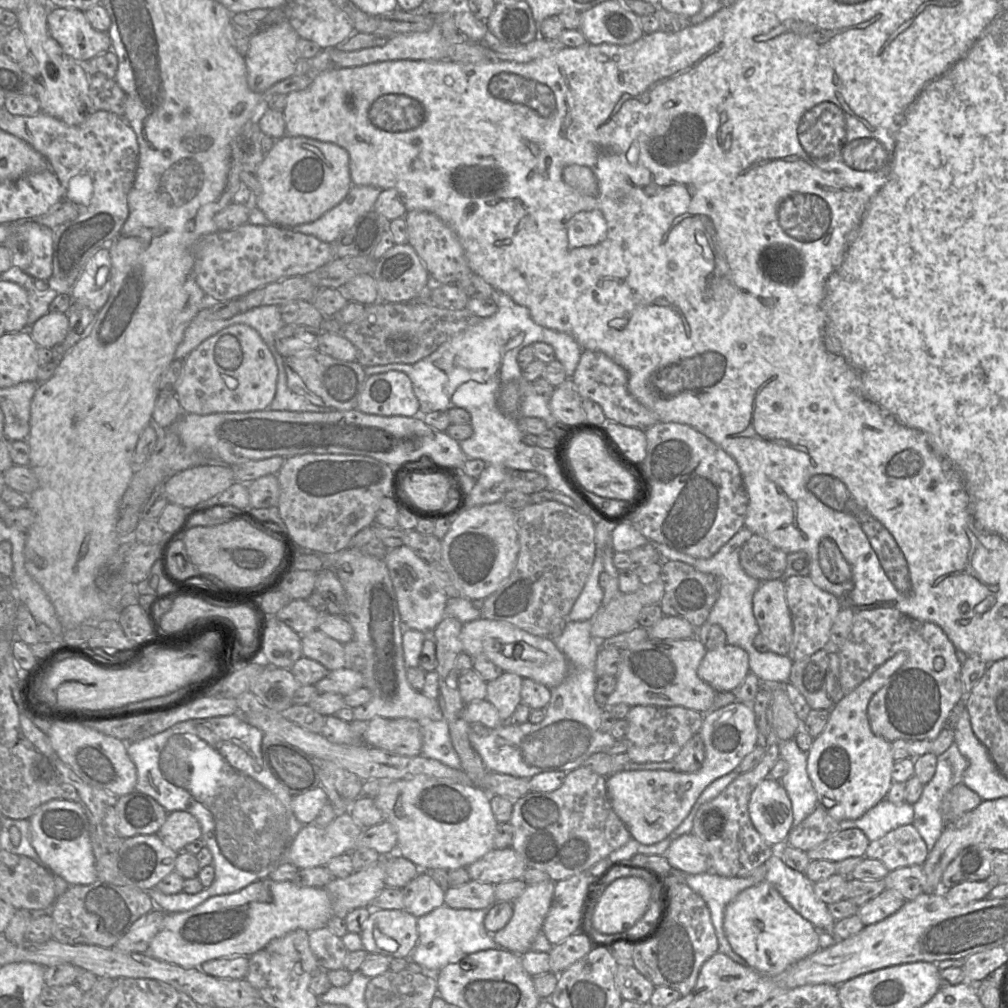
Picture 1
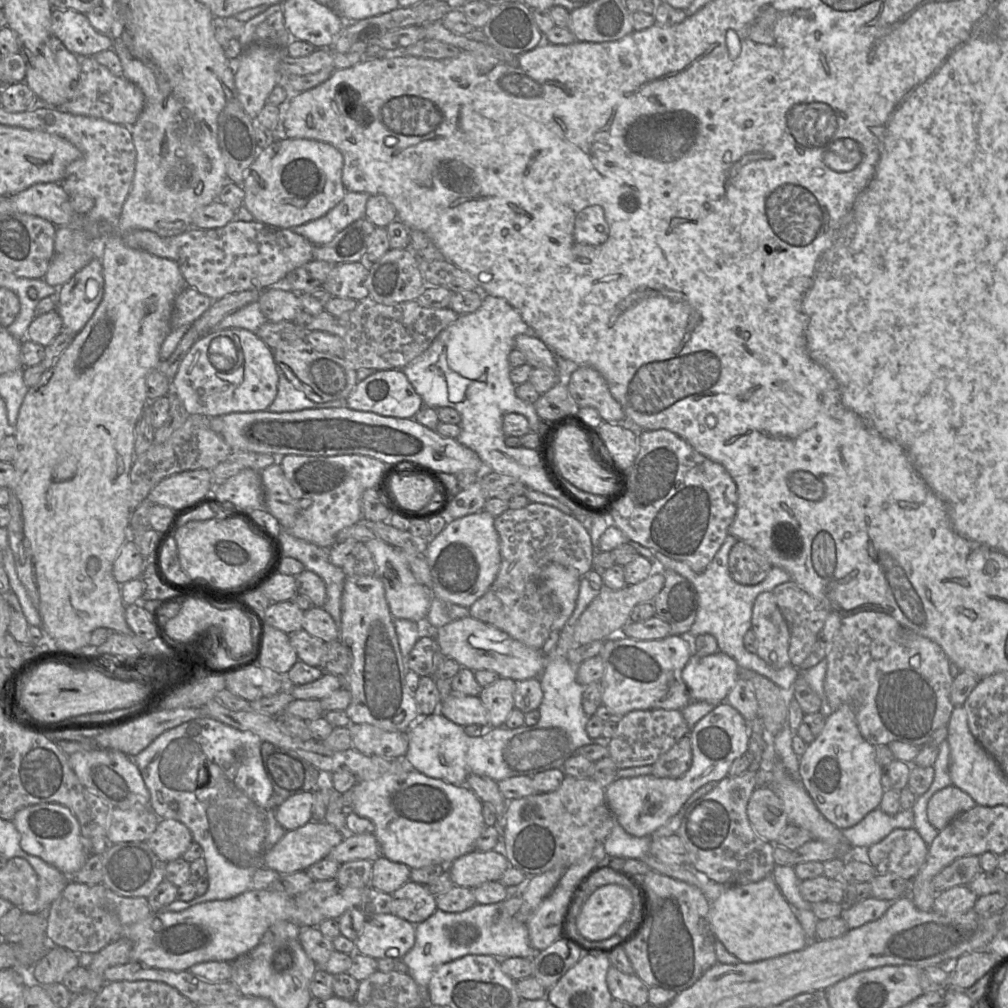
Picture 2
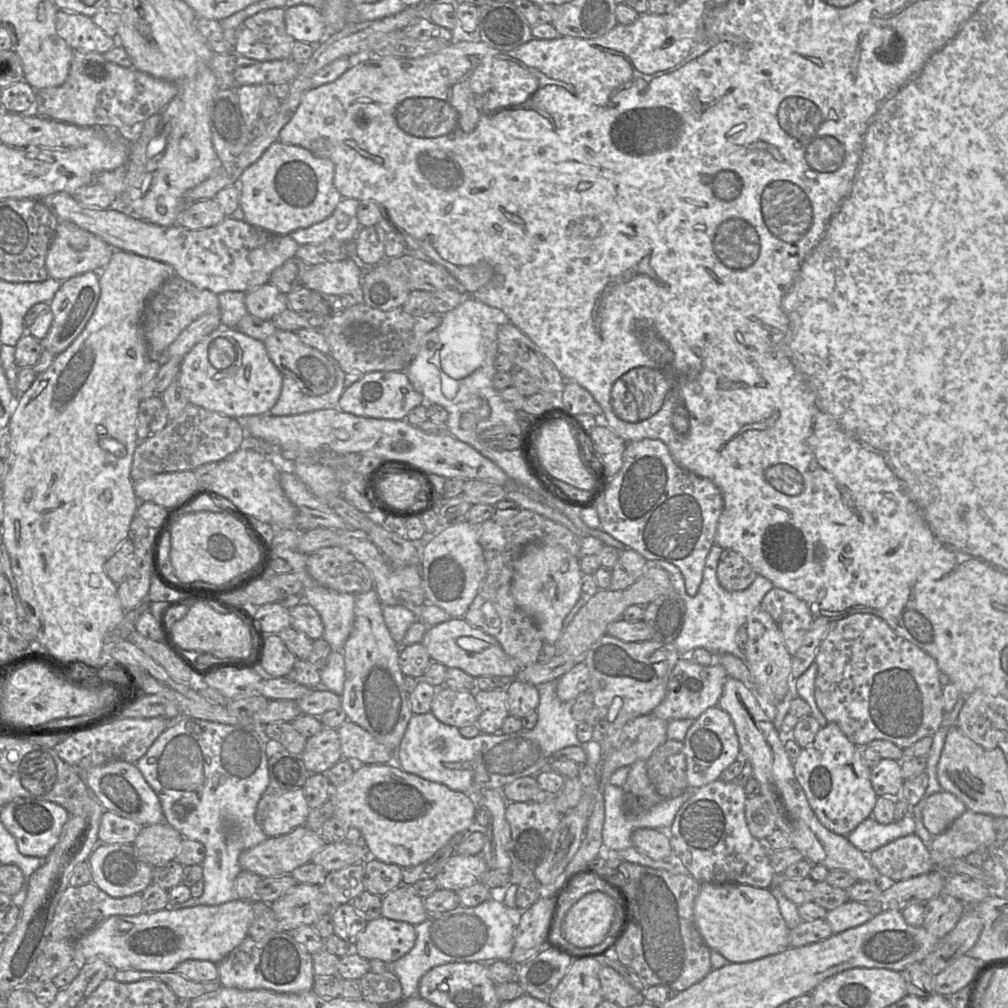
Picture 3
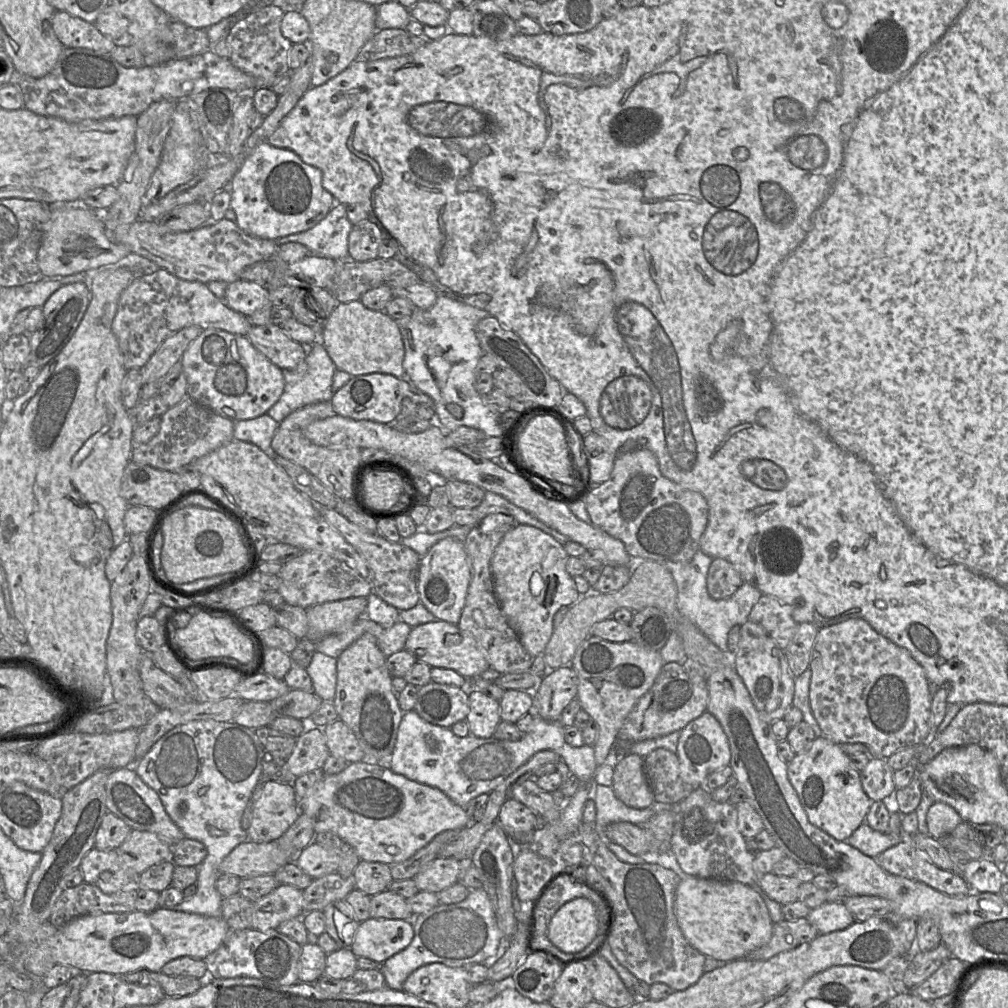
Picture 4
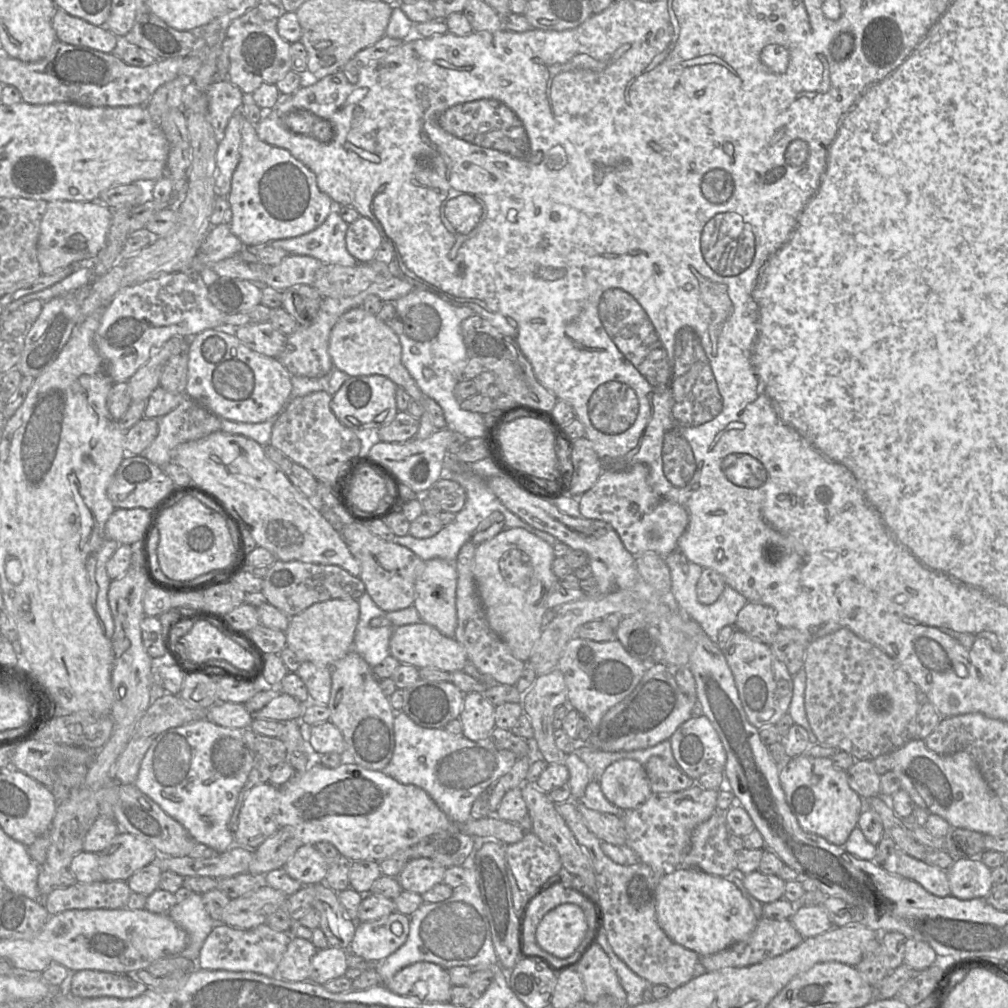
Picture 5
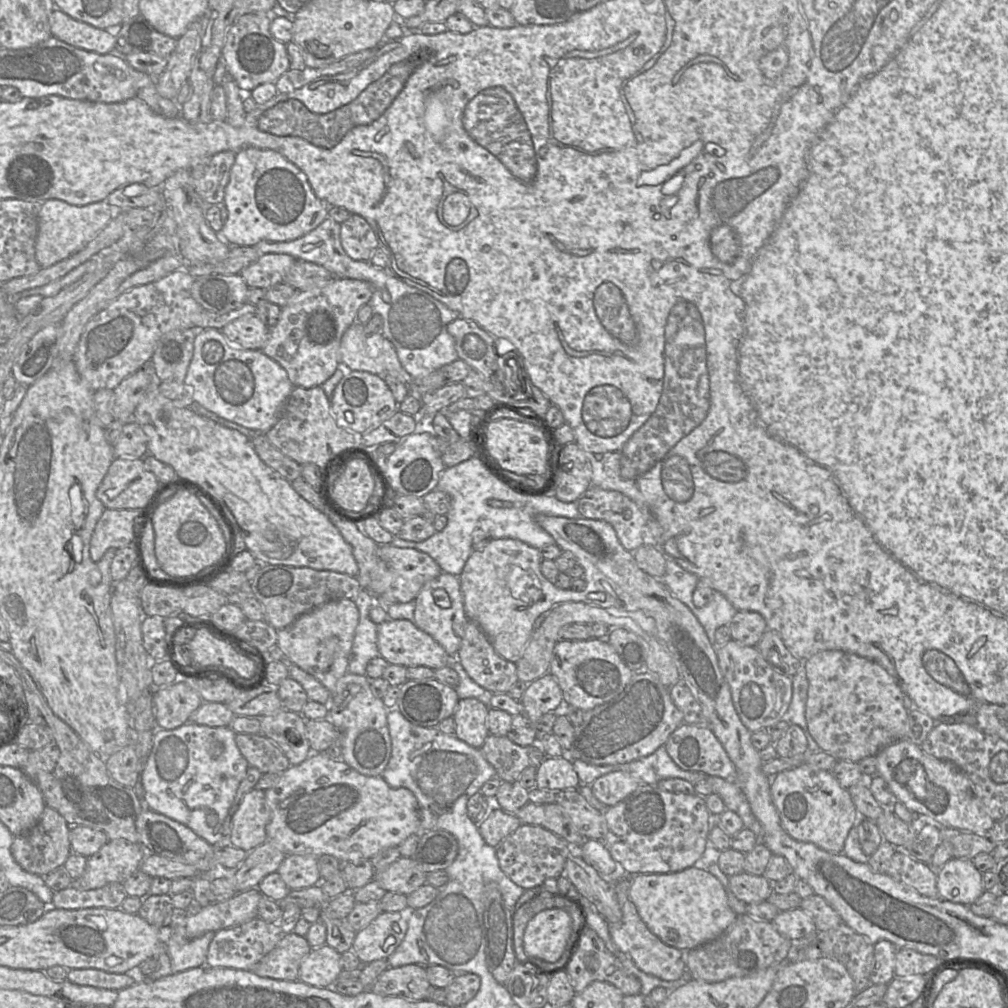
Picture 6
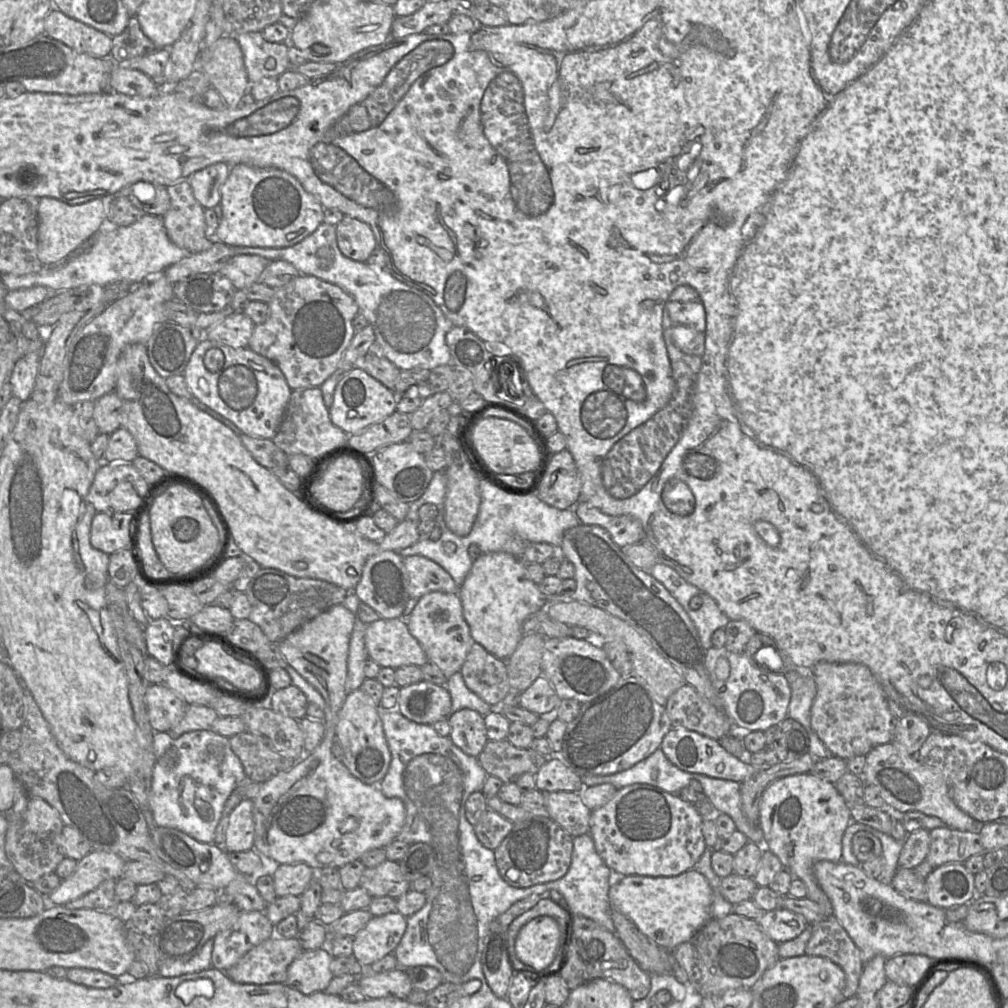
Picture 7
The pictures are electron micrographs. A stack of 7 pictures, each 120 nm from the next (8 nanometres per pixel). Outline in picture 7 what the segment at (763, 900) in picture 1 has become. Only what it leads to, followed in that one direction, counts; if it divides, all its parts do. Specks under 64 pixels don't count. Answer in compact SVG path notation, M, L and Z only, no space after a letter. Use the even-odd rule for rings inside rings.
M695 869L669 877L625 876L619 883L610 886L608 896L612 910L628 917L642 934L662 949L673 950L679 944L688 941L712 918L712 888L705 876Z

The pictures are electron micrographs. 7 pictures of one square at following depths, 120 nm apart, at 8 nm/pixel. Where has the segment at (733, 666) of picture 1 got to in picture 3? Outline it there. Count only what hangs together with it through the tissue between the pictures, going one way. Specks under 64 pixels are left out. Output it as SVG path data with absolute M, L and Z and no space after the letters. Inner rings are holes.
M689 656L681 657L670 674L665 698L651 713L665 721L696 720L708 708L718 705L727 678L726 670L717 662L703 666Z

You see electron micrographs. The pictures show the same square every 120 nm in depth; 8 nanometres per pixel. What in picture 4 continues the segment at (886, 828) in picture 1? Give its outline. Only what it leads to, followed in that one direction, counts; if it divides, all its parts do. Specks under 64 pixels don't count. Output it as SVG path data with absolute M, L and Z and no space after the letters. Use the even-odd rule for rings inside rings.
M863 822L846 842L864 855L875 859L883 851L902 842L902 837L873 830Z

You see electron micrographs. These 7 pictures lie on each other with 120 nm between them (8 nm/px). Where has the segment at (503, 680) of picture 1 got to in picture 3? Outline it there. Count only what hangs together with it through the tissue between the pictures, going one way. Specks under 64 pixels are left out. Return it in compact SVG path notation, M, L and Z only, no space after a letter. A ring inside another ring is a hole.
M506 687L486 691L477 689L474 691L474 696L480 708L480 716L476 725L481 733L499 733L504 720L509 715Z

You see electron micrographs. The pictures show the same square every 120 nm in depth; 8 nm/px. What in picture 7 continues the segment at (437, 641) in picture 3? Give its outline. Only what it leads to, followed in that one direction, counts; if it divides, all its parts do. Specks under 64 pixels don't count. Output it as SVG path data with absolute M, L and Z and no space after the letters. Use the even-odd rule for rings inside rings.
M380 618L367 624L365 646L369 657L380 667L394 669L406 665L421 667L429 661L417 639L409 632L407 621L404 618Z

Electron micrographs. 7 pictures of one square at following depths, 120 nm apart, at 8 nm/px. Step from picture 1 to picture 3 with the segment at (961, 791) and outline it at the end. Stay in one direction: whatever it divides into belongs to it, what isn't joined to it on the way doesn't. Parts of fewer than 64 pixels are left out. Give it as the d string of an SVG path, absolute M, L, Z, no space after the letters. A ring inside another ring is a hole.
M942 790L932 794L926 800L922 809L922 821L933 836L939 835L966 810L967 807L959 798Z

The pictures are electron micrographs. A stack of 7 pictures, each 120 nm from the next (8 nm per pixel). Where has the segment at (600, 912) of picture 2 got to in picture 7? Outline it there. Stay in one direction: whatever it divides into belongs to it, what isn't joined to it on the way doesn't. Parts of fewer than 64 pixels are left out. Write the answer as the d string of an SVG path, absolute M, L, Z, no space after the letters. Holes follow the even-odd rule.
M538 916L520 929L515 941L515 954L528 971L541 976L542 971L555 959L559 945L560 928L557 921L550 916Z

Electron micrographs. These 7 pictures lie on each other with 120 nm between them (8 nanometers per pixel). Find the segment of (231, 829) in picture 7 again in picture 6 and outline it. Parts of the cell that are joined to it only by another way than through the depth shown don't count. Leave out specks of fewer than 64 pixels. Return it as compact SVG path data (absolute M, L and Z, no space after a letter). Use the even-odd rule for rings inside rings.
M252 789L244 796L232 818L230 844L249 853L267 840L266 827L269 820L270 810L265 791Z

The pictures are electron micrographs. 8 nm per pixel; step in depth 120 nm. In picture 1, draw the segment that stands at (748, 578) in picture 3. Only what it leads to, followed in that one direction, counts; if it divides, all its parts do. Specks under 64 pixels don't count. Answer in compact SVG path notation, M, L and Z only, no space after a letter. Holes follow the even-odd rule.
M753 534L743 544L739 552L739 562L747 575L764 582L782 578L787 556L787 553L766 538Z

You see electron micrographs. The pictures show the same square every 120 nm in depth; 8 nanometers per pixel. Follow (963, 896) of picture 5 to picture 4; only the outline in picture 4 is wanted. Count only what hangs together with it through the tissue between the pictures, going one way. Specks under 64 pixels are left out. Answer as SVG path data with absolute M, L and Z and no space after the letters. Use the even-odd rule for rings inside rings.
M971 859L961 875L972 892L999 893L1004 884L1002 869L992 859Z

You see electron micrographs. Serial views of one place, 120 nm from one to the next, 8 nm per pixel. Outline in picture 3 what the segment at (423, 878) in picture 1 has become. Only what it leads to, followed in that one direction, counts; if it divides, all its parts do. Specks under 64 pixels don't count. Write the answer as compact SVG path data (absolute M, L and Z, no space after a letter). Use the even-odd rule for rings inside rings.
M401 884L382 897L381 915L416 926L425 921L429 913L424 899L413 893L410 886Z

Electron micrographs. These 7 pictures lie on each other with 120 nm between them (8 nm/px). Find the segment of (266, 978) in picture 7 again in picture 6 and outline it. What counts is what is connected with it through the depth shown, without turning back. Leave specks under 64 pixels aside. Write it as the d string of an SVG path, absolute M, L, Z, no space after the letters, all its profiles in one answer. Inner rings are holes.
M286 934L250 971L260 977L296 981L300 964L312 949L305 937Z

